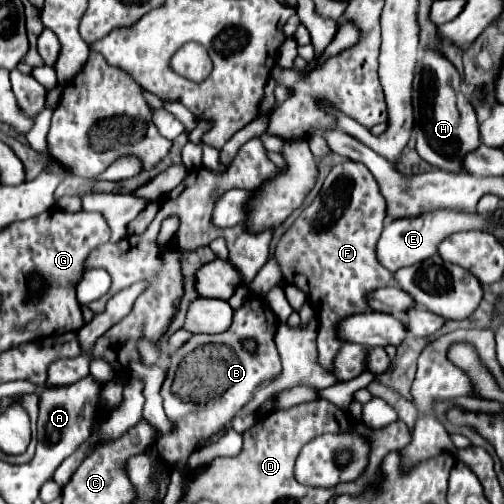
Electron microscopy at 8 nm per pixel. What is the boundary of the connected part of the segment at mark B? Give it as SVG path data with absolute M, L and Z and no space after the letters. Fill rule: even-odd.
M249 298L233 314L233 324L223 334L195 334L177 354L171 356L171 366L161 388L163 408L173 428L157 438L157 454L175 470L185 468L189 456L221 432L223 424L229 424L235 414L251 400L253 392L279 374L279 352L273 342L273 334L279 322L277 316L257 298ZM241 338L253 338L257 342L255 354L247 354L241 346ZM199 396L205 396L201 402Z

